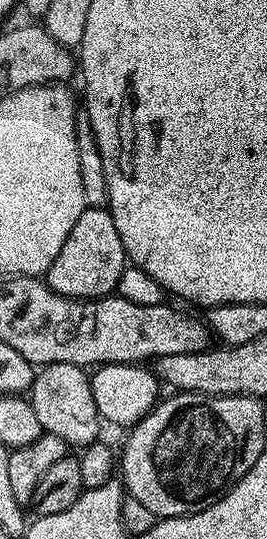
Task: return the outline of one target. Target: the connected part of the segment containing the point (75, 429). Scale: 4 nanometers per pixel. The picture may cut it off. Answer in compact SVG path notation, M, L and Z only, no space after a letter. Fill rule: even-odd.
M54 362L42 367L31 382L29 401L41 428L48 434L61 436L71 448L82 448L100 437L101 419L93 404L93 388L88 371L82 366Z

